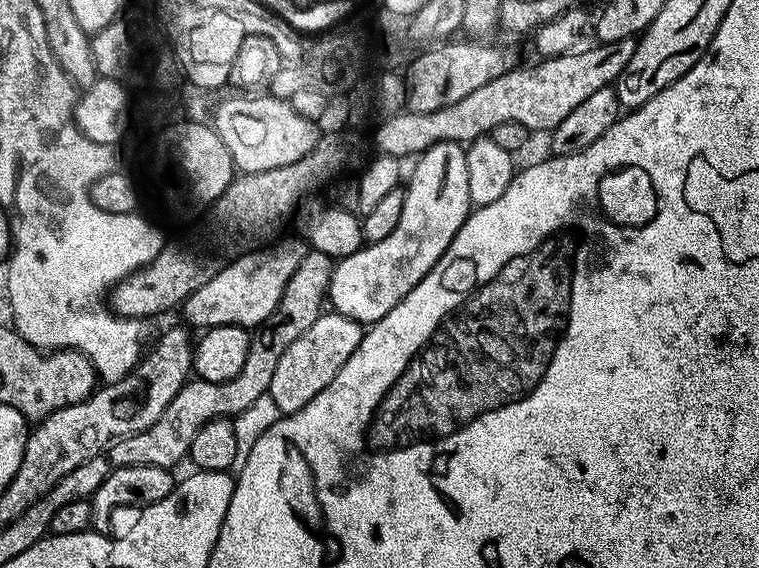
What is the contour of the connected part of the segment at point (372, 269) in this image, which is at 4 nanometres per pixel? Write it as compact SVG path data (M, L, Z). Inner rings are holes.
M450 142L435 144L430 146L430 150L420 153L415 161L417 164L412 177L410 172L406 180L402 218L394 234L390 234L390 238L382 238L382 242L377 244L368 244L344 260L335 261L332 281L328 287L328 300L335 311L351 320L358 320L365 326L371 326L386 314L390 314L390 310L394 310L394 306L398 306L398 302L402 302L402 298L406 298L406 294L410 294L410 290L414 290L414 286L422 282L422 278L442 258L473 207L470 182L466 174L467 157L468 153L461 145Z

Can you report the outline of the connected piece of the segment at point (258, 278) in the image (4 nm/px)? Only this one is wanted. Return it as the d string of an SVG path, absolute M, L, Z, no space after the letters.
M281 239L271 246L247 252L245 256L230 261L222 271L214 274L214 278L210 278L210 282L206 282L206 286L198 286L198 290L194 290L194 294L184 301L182 313L189 320L187 323L199 330L231 324L252 330L263 324L270 314L274 314L282 298L282 290L286 290L286 282L290 282L306 253L305 241L295 239Z

